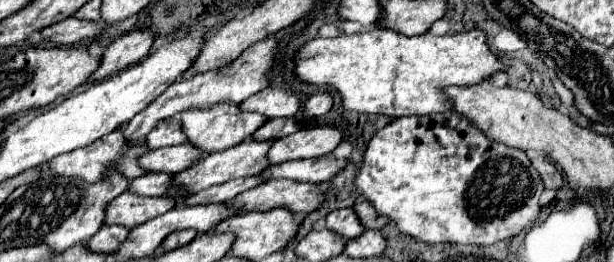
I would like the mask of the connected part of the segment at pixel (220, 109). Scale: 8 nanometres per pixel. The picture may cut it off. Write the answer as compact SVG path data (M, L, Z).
M216 105L216 109L184 111L180 117L182 117L182 131L186 133L188 143L208 155L242 143L266 121L266 117L260 117L260 113L242 113L238 105Z

